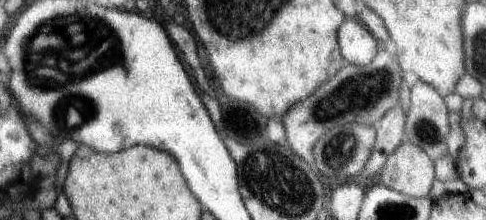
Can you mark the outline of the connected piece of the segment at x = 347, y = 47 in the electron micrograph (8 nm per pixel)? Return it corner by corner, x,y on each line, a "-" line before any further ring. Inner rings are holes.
347,18
338,33
342,54
349,64
369,65
378,55
377,39
355,19

